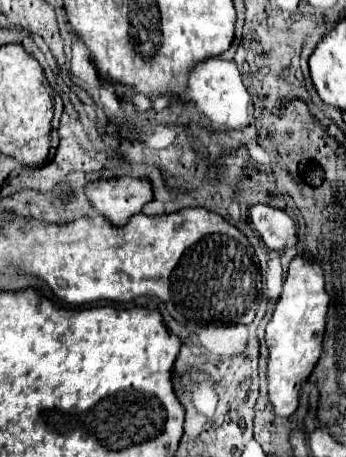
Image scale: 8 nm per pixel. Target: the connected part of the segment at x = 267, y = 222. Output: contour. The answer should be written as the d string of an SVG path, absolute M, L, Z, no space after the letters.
M255 205L251 207L249 215L251 215L253 227L257 229L267 249L281 253L297 241L295 221L285 211L273 209L269 205Z

